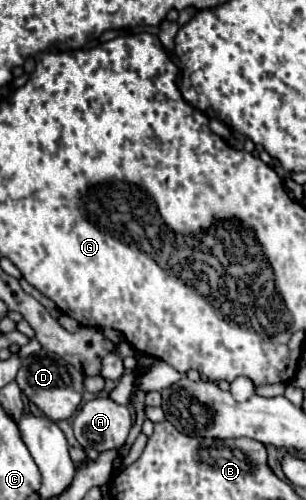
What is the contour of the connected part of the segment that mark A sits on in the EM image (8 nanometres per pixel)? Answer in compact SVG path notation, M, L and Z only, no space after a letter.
M107 397L87 401L73 421L75 439L83 447L93 447L99 453L121 447L129 435L129 429L129 409Z

